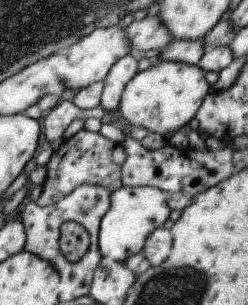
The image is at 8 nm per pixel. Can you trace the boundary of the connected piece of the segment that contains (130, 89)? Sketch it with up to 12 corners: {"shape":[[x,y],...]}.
{"shape":[[154,61],[124,88],[120,115],[168,137],[211,88],[198,65]]}

